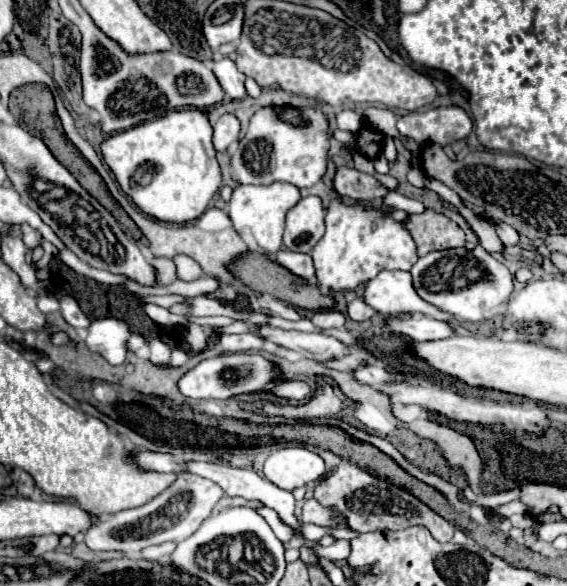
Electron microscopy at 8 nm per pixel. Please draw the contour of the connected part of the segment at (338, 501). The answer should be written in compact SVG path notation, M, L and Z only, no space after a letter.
M340 462L334 470L322 478L314 488L314 498L324 504L326 508L332 508L340 512L348 526L360 532L376 532L376 530L404 530L410 526L424 526L432 532L432 536L438 542L450 542L454 536L454 526L438 516L434 510L430 510L424 502L420 502L410 492L392 486L388 480L382 480L378 476L368 474L366 470L358 468L352 462Z

